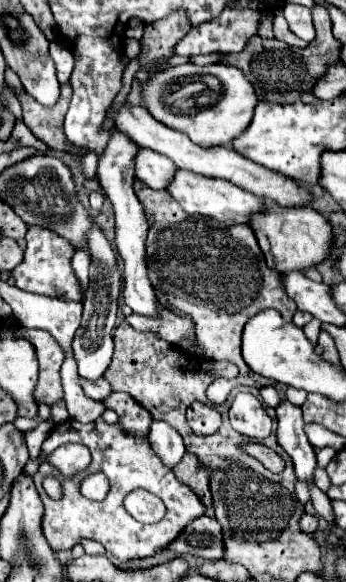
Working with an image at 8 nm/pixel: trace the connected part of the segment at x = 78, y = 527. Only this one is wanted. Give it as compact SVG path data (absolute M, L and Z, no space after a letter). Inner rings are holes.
M74 419L58 423L54 427L54 431L42 443L42 459L40 459L38 473L34 475L34 485L36 485L40 499L44 501L42 529L44 529L44 535L46 535L50 547L54 551L68 551L76 545L76 541L80 537L88 537L88 539L100 541L106 547L108 553L112 553L114 557L118 557L122 561L136 559L136 557L150 557L150 555L158 553L160 549L164 549L170 541L174 541L176 535L192 519L196 519L198 515L204 515L202 501L192 493L190 487L182 485L174 477L174 473L162 465L162 461L156 457L156 453L152 451L150 443L146 439L136 439L132 435L126 435L120 425L108 425L100 419L94 421L94 423L88 423L88 425L78 423ZM64 443L82 443L92 451L92 463L88 467L88 473L100 473L102 471L110 481L110 491L108 491L104 501L90 501L90 499L82 497L80 487L76 489L80 479L78 477L74 477L70 481L64 479L46 461L46 457L52 453L52 449L58 449ZM48 475L62 481L62 487L64 487L64 495L56 503L52 503L52 499L48 497L48 493L42 487L42 481ZM136 487L152 491L154 495L158 495L164 501L166 515L160 523L144 525L144 523L138 523L132 515L126 513L122 501ZM52 507L54 507L54 511L52 511Z

